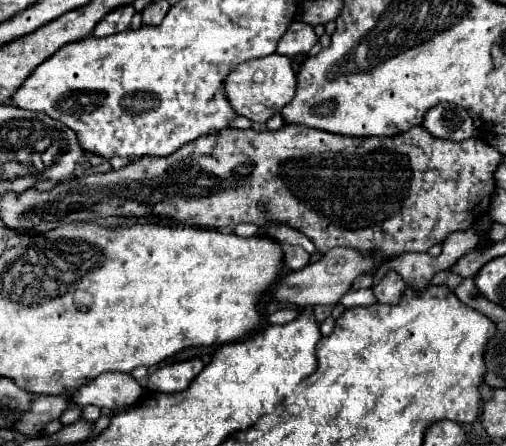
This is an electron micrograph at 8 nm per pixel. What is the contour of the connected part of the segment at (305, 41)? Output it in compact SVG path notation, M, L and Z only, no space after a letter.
M294 21L288 31L284 33L284 37L280 37L276 53L284 55L284 57L296 57L296 55L308 55L310 49L316 45L318 37L314 33L314 29L302 21Z

